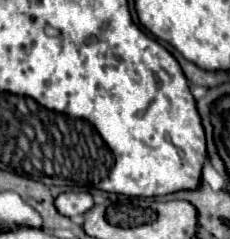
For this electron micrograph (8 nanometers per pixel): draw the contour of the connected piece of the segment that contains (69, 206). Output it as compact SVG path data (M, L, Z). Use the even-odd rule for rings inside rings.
M69 190L58 194L54 200L56 210L68 218L78 218L78 214L84 214L86 210L90 210L92 204L94 200L88 191Z

